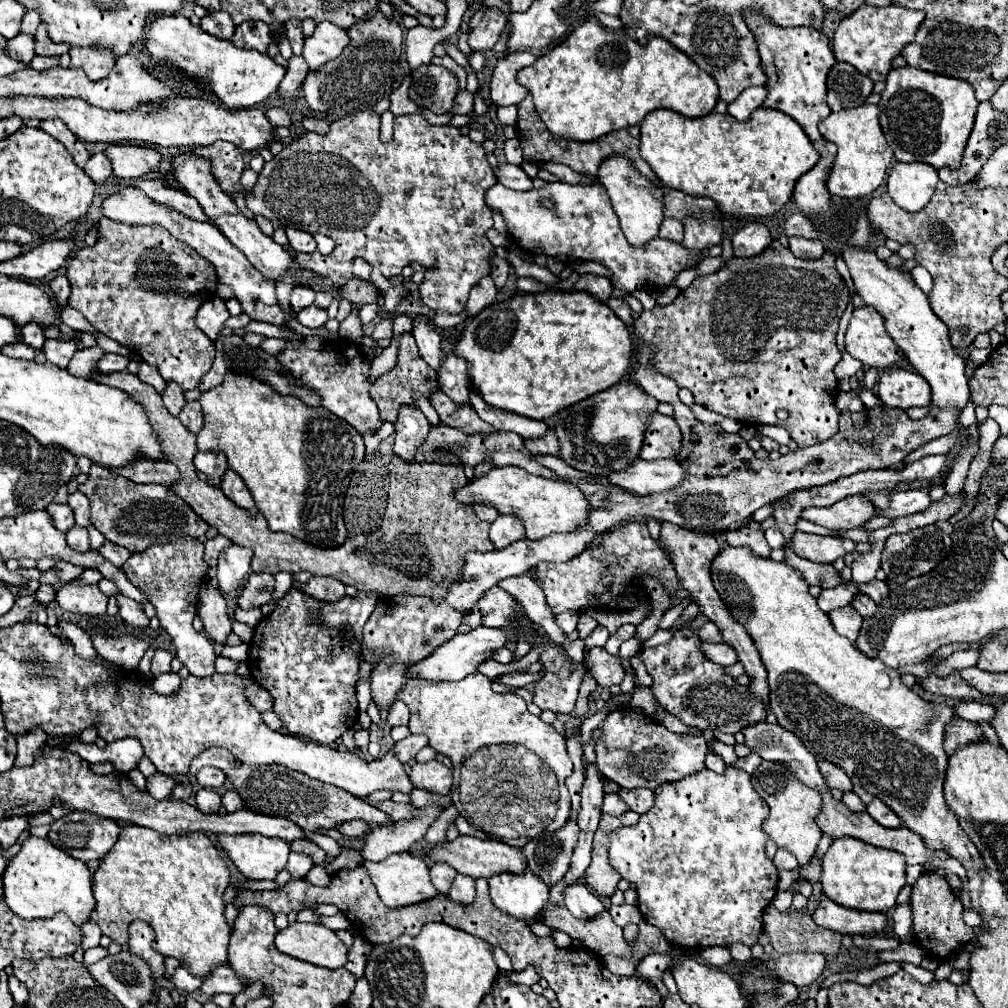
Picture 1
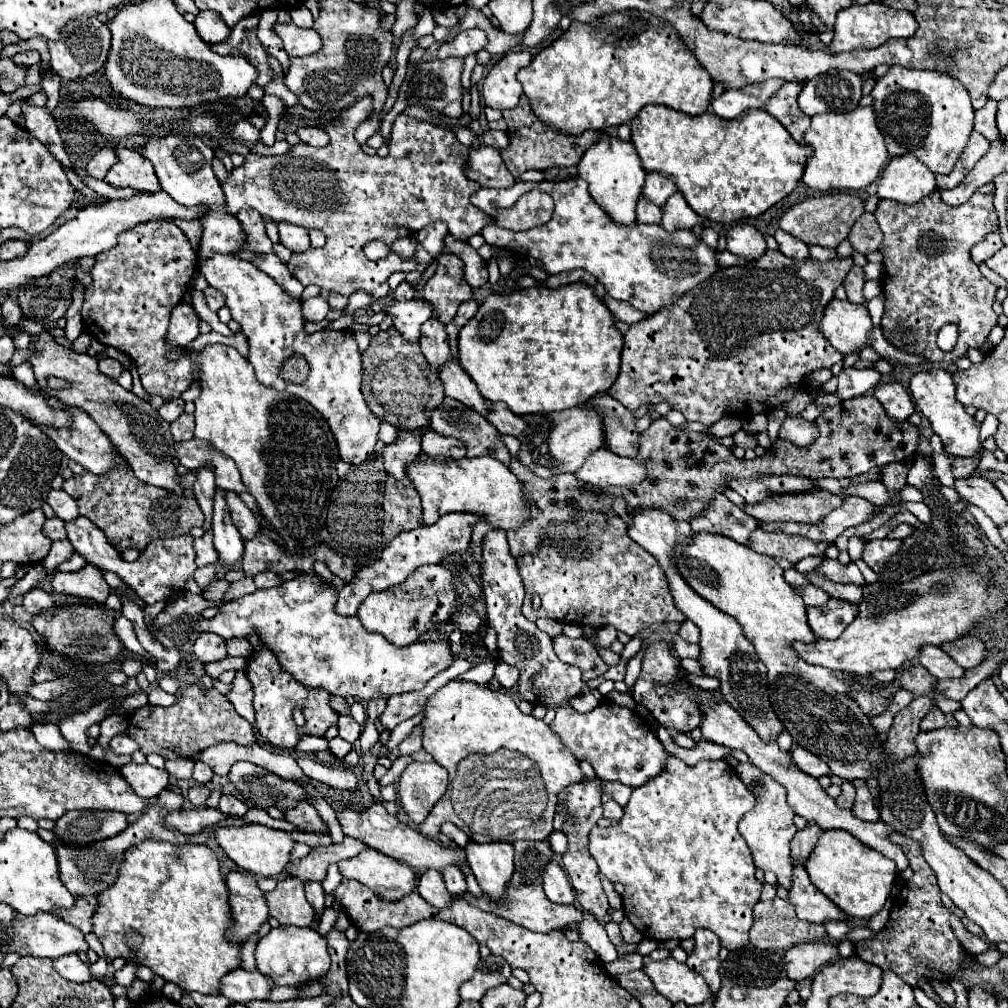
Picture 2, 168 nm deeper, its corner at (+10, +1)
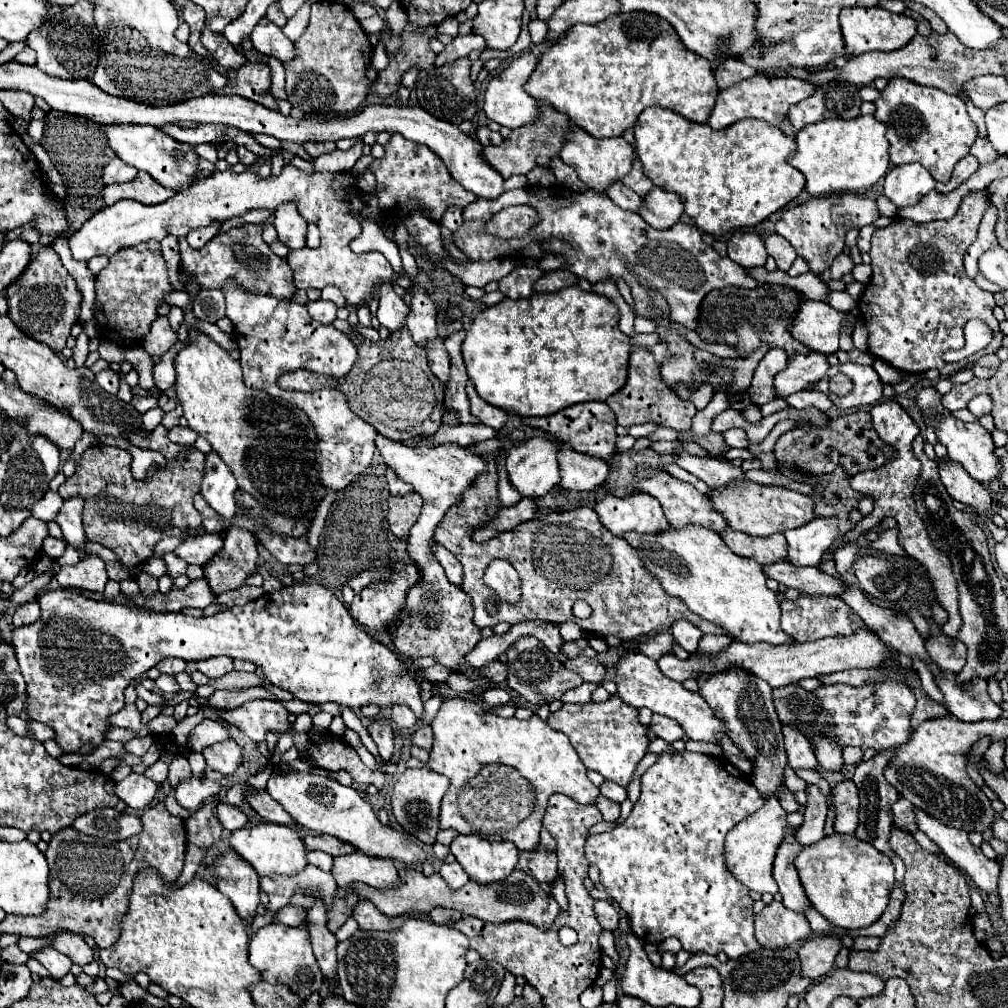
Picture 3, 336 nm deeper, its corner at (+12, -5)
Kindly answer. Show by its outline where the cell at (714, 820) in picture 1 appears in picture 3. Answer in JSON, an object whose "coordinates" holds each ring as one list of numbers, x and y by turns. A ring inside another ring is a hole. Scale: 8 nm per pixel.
{"coordinates":[[665,751,665,753,661,753,661,759,643,773,643,777,641,777,641,797,633,805,631,815,621,825,613,827,607,833,589,835,587,843,585,843,585,855,587,855,587,861,601,871,601,883,605,885,607,893,627,913,631,931,633,931,633,935,637,939,641,939,643,943,659,945,659,943,663,943,663,939,677,937,681,941,683,949,689,951,689,953,705,951,709,955,717,955,719,951,725,951,729,959,735,959,735,957,739,957,743,953,751,953,751,951,759,949,759,943,753,937,753,917,755,917,755,913,751,911,753,899,749,897,749,889,741,881,737,881,733,877,733,873,729,871,729,867,725,865,725,835,739,821,743,821,745,817,749,817,751,813,755,813,761,805,763,805,761,793,749,783,749,779,747,779,745,773,741,773,735,765,729,763,729,759,725,759,725,757,711,757,711,755,703,755,703,753,689,753,689,751,681,751,681,753,677,753,677,751]]}

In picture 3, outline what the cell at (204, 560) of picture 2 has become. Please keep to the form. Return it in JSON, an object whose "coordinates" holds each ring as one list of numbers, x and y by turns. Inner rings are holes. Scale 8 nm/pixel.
{"coordinates":[[203,533,197,539,183,539,181,545,175,549,175,553,183,557,187,563,207,565,221,549,223,539,219,537,219,533]]}

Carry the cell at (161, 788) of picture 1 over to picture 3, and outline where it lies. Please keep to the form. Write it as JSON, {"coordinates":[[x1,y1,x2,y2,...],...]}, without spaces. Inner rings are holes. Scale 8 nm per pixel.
{"coordinates":[[129,773,123,781,117,783,117,795,131,807,131,809,147,809,155,795,159,793,161,785,149,781,143,773]]}

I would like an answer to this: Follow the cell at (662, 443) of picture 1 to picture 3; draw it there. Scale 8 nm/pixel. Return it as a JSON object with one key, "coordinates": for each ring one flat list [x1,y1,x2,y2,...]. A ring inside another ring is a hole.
{"coordinates":[[601,401,577,403,577,405,571,405,571,407,555,413,555,415,549,415,549,417,529,417,529,419,523,419,523,423,531,425,531,427,539,427,539,429,543,429,547,433,555,433,555,437,559,437,559,441,571,443,571,447,575,451,591,455,591,457,609,459,617,451,617,445,615,445,615,439,617,439,617,433,615,433,617,419,615,419,615,413,611,411,611,407,607,403,601,403]]}

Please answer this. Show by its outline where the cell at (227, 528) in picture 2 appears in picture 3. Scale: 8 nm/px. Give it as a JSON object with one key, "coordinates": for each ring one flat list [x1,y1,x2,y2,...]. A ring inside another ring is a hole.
{"coordinates":[[215,451,207,455,205,463,205,477,201,481,201,495,203,499,219,513,223,521,231,521,237,513,235,503,237,481,227,469,227,465,217,457]]}

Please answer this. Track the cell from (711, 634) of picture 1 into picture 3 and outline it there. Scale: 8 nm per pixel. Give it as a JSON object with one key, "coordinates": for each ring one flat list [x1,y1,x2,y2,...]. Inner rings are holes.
{"coordinates":[[675,621,675,625,671,627,671,633,673,633,673,637,675,637,675,641,685,649,685,651,689,651,689,653,693,653,695,649,697,649,697,643,699,643,699,639,701,639,701,631,695,627,695,625,691,625,689,621]]}

